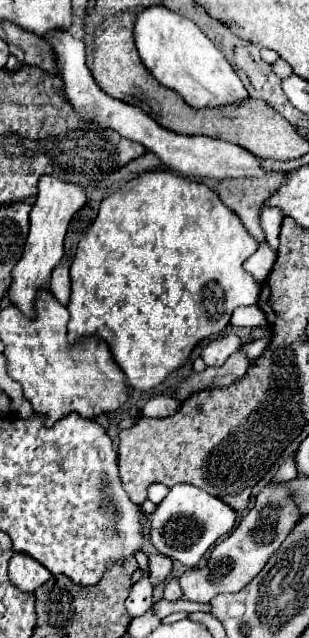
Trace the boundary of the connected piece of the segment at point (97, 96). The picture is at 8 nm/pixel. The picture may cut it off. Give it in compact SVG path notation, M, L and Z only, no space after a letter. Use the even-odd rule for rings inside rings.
M55 30L47 36L47 40L51 42L57 60L59 60L59 68L61 68L61 78L65 82L65 94L67 100L85 116L89 116L89 120L93 120L95 124L107 126L117 130L121 136L143 144L149 152L157 154L161 158L161 162L171 168L173 172L179 172L183 176L197 176L197 178L211 178L211 180L223 180L223 178L237 178L237 176L261 176L265 174L259 166L261 160L257 160L257 156L249 156L249 152L245 152L243 148L237 148L237 144L229 144L225 140L213 140L209 136L183 136L183 134L175 134L171 130L165 130L163 126L159 126L151 116L147 116L143 110L139 110L137 106L119 102L115 98L109 98L105 92L101 92L101 88L97 88L87 64L85 64L85 44L81 40L75 40L69 32L65 30Z

